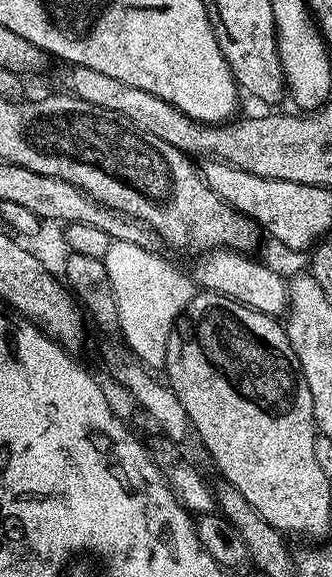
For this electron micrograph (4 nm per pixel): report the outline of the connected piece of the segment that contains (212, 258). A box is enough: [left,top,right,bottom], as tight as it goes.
[189,248,288,316]

